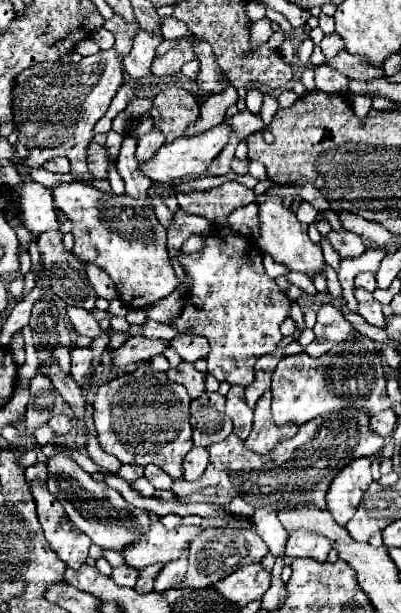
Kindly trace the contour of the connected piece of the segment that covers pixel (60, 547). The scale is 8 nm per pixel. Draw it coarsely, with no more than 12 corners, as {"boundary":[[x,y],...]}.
{"boundary":[[46,482],[30,490],[48,544],[68,568],[88,558],[88,536]]}

